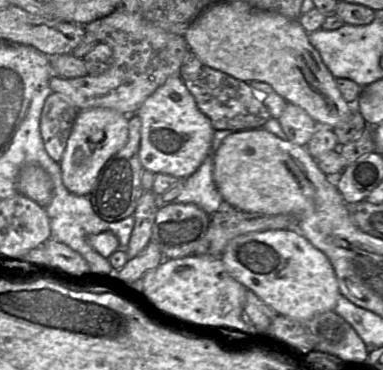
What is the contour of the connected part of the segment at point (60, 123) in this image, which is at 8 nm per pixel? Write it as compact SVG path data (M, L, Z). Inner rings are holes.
M52 92L44 103L41 136L45 150L56 162L63 157L78 112L78 108L61 93Z

